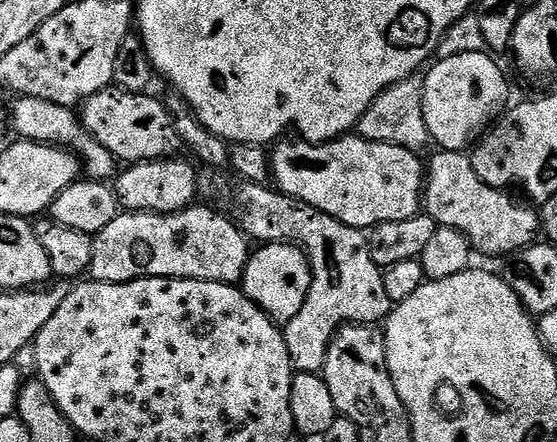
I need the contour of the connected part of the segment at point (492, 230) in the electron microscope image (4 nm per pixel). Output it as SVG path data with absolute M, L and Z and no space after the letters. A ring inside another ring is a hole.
M464 151L435 152L433 161L427 164L423 204L426 213L433 217L436 224L442 228L459 230L474 249L485 256L505 258L528 248L538 239L541 218L536 207L512 200L508 191L487 186L487 182L475 174L472 159Z

